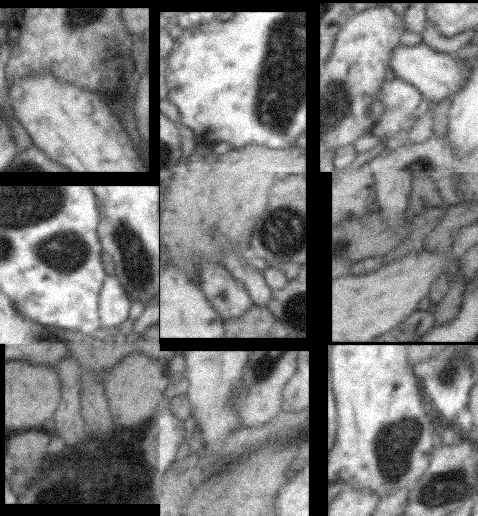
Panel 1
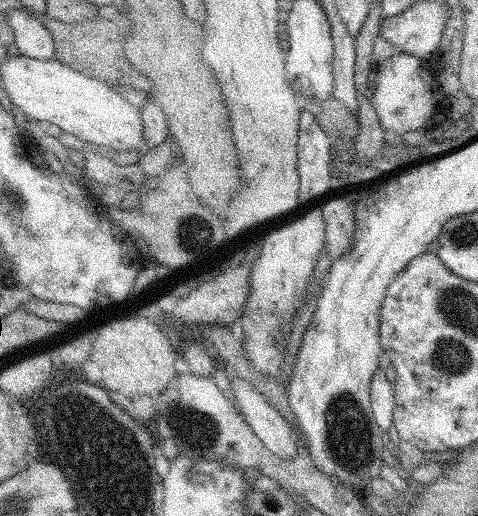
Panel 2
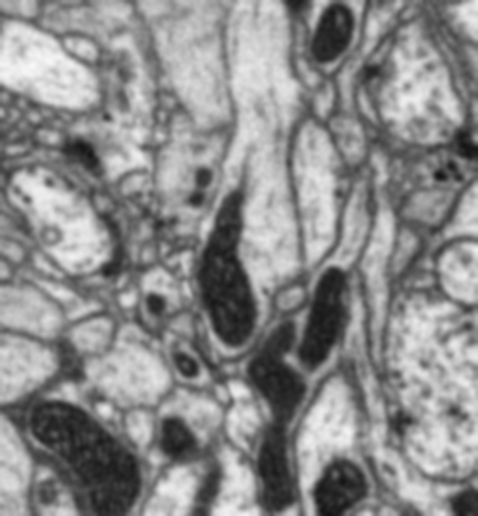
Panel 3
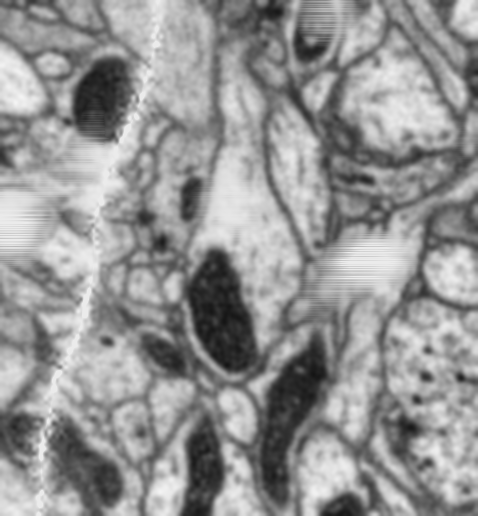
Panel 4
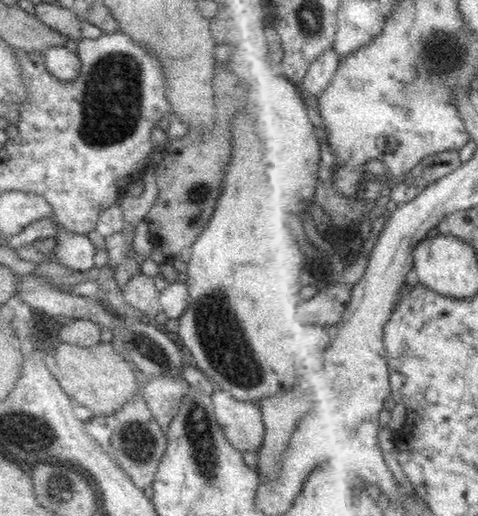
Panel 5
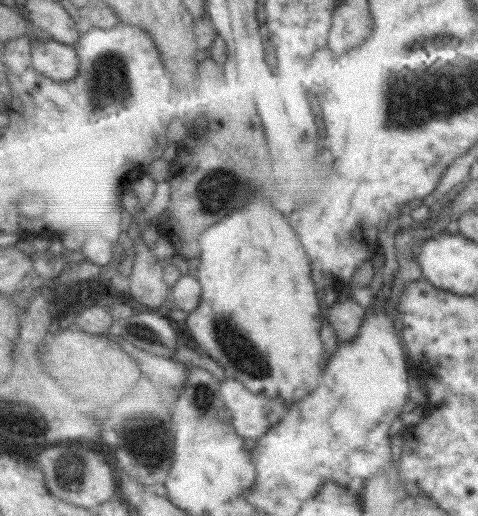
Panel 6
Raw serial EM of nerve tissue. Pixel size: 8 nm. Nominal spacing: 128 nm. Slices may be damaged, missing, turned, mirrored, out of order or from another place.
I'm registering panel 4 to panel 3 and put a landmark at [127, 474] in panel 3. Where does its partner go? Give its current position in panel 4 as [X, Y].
[120, 475]

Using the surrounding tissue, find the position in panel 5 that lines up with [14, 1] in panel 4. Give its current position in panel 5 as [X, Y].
[18, 1]

